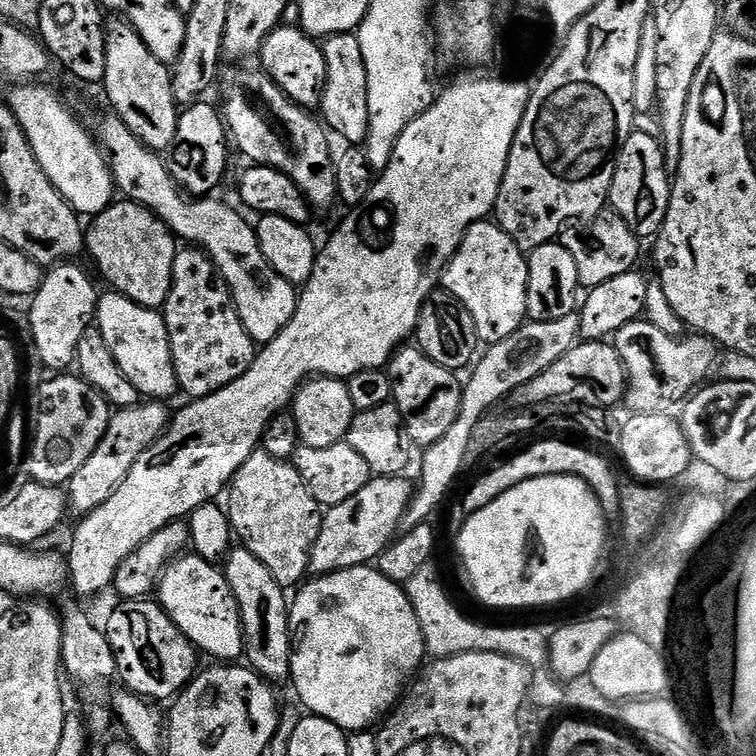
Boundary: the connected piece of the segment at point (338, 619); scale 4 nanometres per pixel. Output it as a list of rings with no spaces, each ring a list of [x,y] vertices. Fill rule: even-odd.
[[[363,564],[309,579],[296,594],[288,610],[288,633],[292,636],[290,684],[296,687],[311,715],[334,722],[348,734],[371,729],[375,720],[383,721],[397,707],[406,685],[426,660],[422,626],[407,591],[390,582],[379,567]]]

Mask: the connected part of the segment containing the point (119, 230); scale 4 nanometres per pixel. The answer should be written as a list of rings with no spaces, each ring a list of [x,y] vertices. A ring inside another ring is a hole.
[[[113,202],[108,209],[94,217],[86,228],[86,252],[96,259],[96,268],[109,280],[111,287],[144,308],[163,309],[172,289],[174,258],[178,251],[177,237],[149,208],[131,202]]]

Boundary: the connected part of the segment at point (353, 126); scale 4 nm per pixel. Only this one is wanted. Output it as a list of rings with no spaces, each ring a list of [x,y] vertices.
[[[343,32],[327,37],[322,44],[326,58],[326,82],[320,98],[322,120],[333,133],[337,132],[349,145],[360,146],[368,139],[368,95],[366,94],[366,66],[355,34]]]

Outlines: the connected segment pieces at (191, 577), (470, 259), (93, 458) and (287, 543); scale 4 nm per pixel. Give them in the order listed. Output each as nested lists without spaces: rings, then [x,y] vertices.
[[[181,554],[165,568],[160,575],[158,585],[158,603],[164,609],[174,626],[186,634],[186,638],[201,653],[213,656],[216,662],[236,662],[244,656],[244,627],[240,621],[238,602],[230,590],[230,582],[224,577],[223,571],[213,561],[203,560],[195,554]]]
[[[481,222],[468,227],[452,261],[444,267],[442,277],[443,291],[449,292],[470,314],[477,341],[484,346],[502,343],[526,323],[527,285],[525,253],[495,222]]]
[[[141,402],[132,408],[122,408],[113,411],[112,421],[108,423],[106,434],[102,442],[98,442],[98,450],[86,458],[86,466],[74,474],[74,478],[66,485],[66,495],[70,501],[73,513],[87,514],[93,512],[130,474],[130,466],[138,462],[140,457],[149,446],[160,437],[168,426],[170,412],[164,409],[165,405],[160,402]]]
[[[257,450],[232,475],[227,496],[226,511],[235,539],[274,574],[274,582],[286,590],[295,589],[309,575],[310,554],[318,542],[322,519],[322,509],[306,490],[298,470],[287,460]]]

